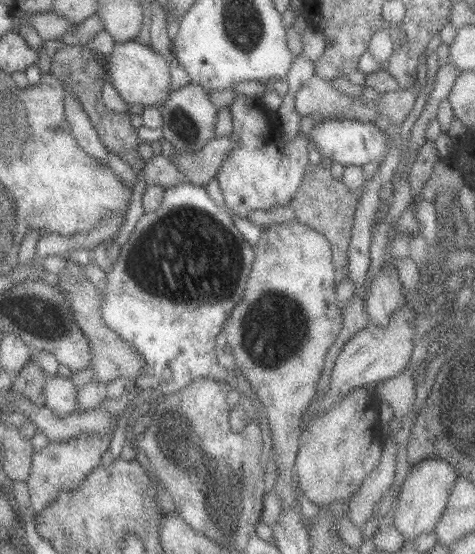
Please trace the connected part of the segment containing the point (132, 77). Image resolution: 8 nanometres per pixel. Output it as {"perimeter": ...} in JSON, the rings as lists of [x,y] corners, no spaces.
{"perimeter":[[[137,41],[113,43],[111,52],[102,57],[106,69],[105,79],[111,83],[119,99],[126,105],[157,106],[169,98],[170,74],[168,59],[153,52]]]}

